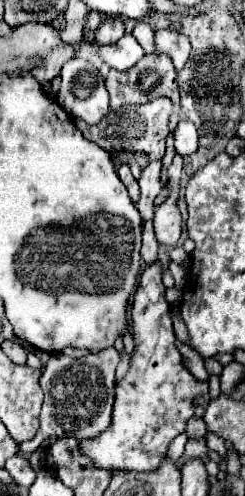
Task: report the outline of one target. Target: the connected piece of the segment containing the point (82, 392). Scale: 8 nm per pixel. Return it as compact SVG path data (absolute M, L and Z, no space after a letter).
M106 348L100 354L88 354L84 358L70 358L64 354L54 354L46 368L42 370L40 386L44 390L44 404L40 414L40 430L32 440L20 444L18 456L32 454L48 438L96 438L110 426L110 414L114 408L114 386L116 386L116 366L120 362L120 352Z

